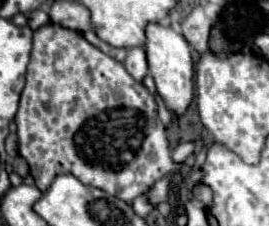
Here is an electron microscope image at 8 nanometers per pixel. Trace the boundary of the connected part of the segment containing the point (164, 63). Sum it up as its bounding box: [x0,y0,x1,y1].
[144,23,194,115]

